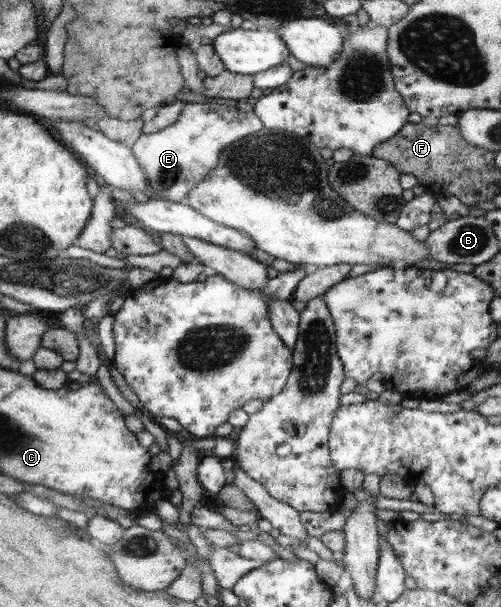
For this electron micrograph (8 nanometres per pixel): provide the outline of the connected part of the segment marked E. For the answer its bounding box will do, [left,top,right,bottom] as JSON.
[131,100,264,203]

